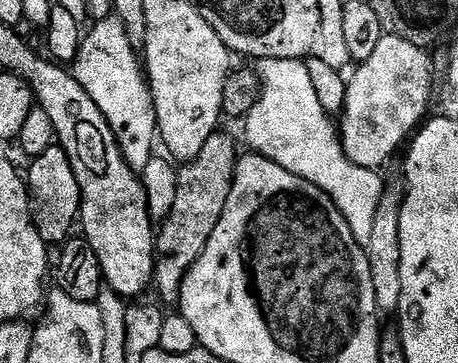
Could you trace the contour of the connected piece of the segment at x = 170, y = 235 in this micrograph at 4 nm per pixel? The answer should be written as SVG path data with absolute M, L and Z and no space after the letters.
M218 131L207 139L199 155L193 161L186 161L176 170L177 186L175 201L168 214L160 222L155 233L155 260L153 262L152 288L167 304L176 306L181 300L183 279L191 267L203 255L211 239L211 231L219 227L227 195L231 195L235 167L239 160L238 142L224 131Z

